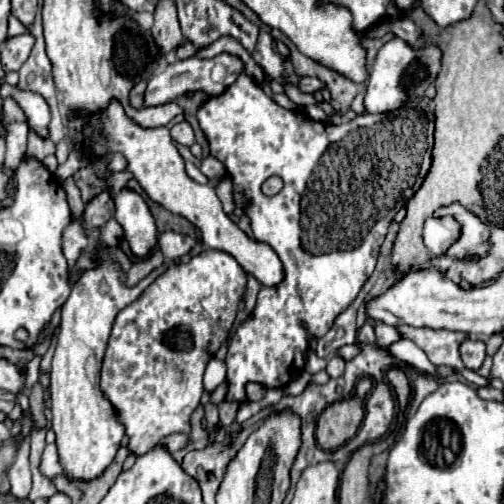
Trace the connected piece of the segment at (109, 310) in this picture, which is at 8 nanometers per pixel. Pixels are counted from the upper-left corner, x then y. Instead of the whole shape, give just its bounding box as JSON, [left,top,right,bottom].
[51,190,167,482]

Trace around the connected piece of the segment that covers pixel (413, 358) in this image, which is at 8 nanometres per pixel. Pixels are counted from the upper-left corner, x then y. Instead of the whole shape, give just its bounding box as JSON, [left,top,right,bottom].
[391,338,451,376]

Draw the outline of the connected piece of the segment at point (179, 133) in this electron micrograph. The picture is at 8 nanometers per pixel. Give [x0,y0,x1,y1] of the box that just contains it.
[171,122,195,146]

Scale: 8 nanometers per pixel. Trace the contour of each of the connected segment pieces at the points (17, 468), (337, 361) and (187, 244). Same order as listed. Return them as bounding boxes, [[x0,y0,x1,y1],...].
[[9,434,31,500],[327,356,345,378],[159,230,197,260]]

